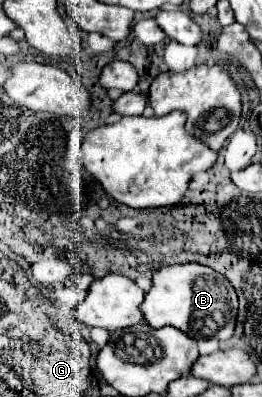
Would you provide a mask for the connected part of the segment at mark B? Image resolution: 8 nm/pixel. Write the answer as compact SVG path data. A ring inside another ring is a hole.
M167 265L153 273L153 287L141 305L143 317L151 327L165 327L171 321L183 321L181 329L197 339L229 339L237 319L237 295L233 285L217 271L205 265Z

